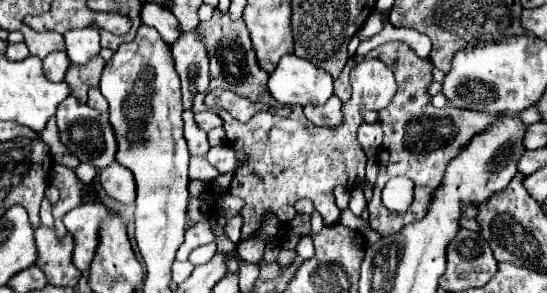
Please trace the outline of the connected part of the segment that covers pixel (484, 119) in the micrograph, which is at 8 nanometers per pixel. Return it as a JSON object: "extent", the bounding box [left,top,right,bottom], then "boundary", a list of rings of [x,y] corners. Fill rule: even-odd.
{"extent":[363,42,495,236],"boundary":[[[405,42],[383,44],[377,50],[371,50],[367,56],[381,58],[381,60],[399,60],[399,68],[397,66],[391,68],[395,78],[399,80],[399,90],[397,90],[395,98],[391,100],[391,104],[381,112],[363,112],[365,122],[369,124],[379,122],[383,128],[383,146],[377,154],[379,176],[377,176],[377,184],[373,190],[373,198],[367,204],[369,222],[375,232],[379,232],[381,236],[389,236],[389,234],[399,232],[405,224],[411,224],[411,222],[423,218],[429,198],[431,198],[433,190],[439,186],[449,160],[455,158],[477,132],[483,132],[483,128],[495,116],[483,114],[483,112],[473,112],[473,110],[463,110],[463,108],[453,108],[453,106],[437,110],[431,104],[431,94],[427,92],[429,84],[433,82],[433,74],[431,74],[433,62],[429,58],[419,58]],[[393,176],[407,176],[415,182],[413,204],[407,212],[389,212],[383,206],[383,202],[379,202],[385,182]]]}

